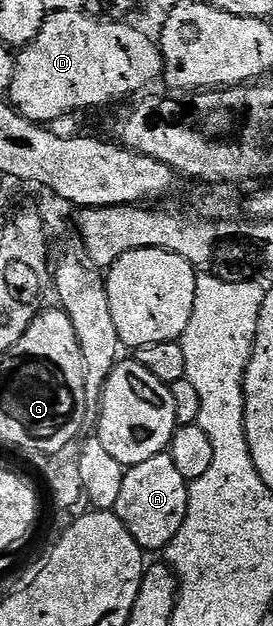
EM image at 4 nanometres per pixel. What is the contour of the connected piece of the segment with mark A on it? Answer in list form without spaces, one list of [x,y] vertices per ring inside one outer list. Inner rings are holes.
[[[166,452],[151,456],[151,460],[143,460],[143,464],[135,464],[126,469],[115,513],[127,532],[135,536],[142,550],[161,552],[167,544],[171,544],[171,540],[175,540],[175,532],[183,528],[188,499],[189,483],[179,473],[179,468],[175,468],[175,460]]]

